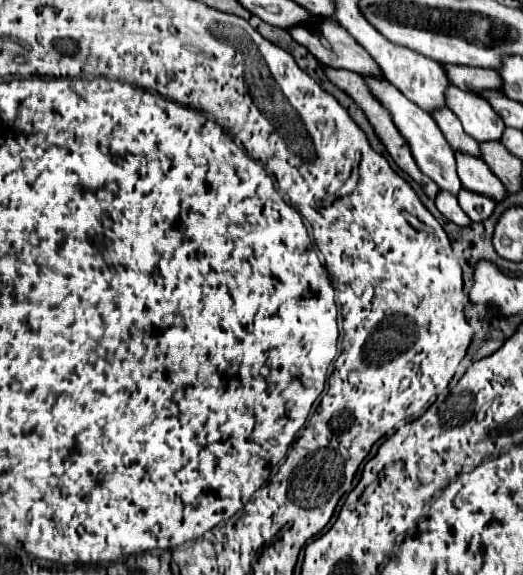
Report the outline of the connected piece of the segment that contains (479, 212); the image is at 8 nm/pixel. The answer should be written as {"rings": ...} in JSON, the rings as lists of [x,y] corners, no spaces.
{"rings":[[[462,188],[462,192],[458,192],[458,202],[460,202],[460,208],[468,214],[468,218],[476,220],[476,222],[488,218],[496,206],[496,202],[490,200],[488,196],[470,192],[466,188]]]}

